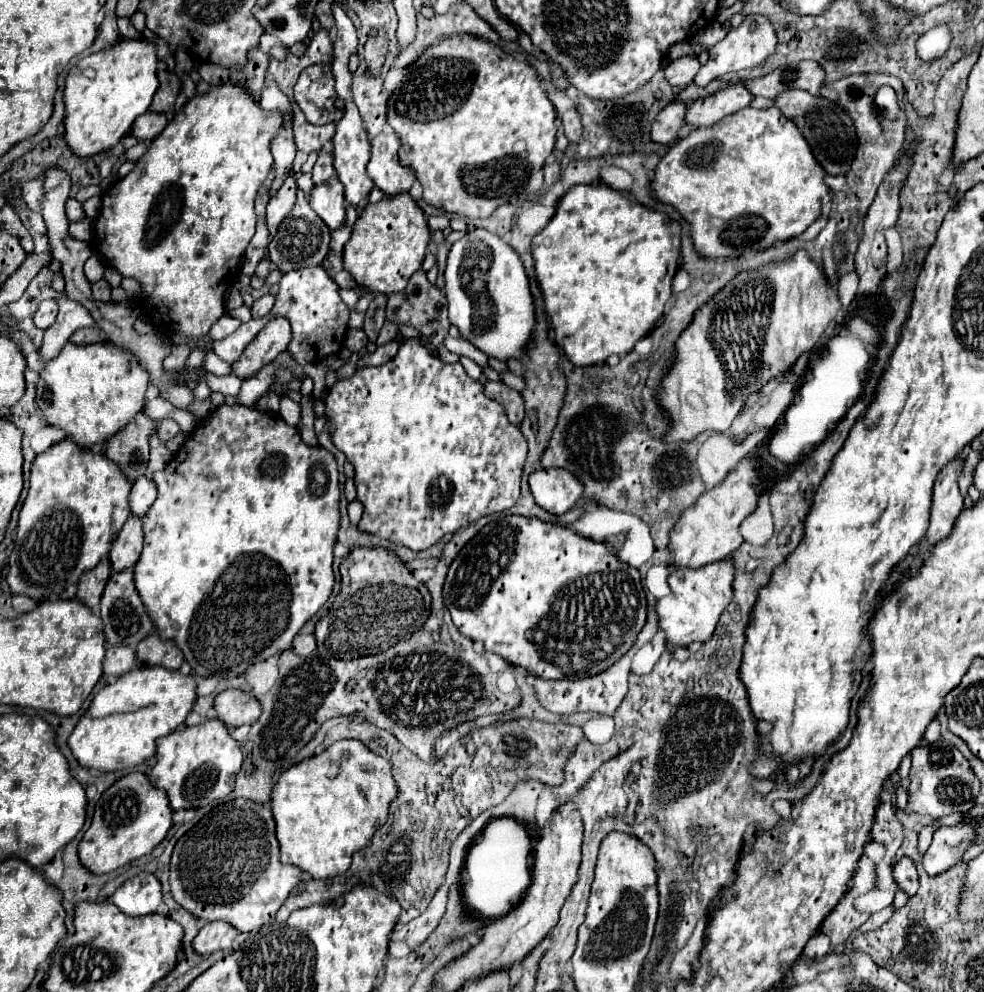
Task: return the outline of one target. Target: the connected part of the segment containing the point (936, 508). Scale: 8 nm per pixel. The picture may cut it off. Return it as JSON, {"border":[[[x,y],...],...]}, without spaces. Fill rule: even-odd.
{"border":[[[961,458],[951,460],[935,480],[933,488],[933,506],[931,506],[931,524],[925,540],[933,546],[939,540],[947,538],[953,530],[953,524],[963,510],[963,498],[959,496],[957,478],[961,476],[965,462]]]}

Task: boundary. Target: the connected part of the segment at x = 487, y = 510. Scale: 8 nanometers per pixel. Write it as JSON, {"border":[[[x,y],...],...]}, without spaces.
{"border":[[[409,338],[401,344],[397,356],[377,368],[357,368],[353,376],[337,380],[325,396],[325,410],[327,416],[333,422],[333,444],[347,456],[347,460],[355,468],[355,486],[357,486],[357,500],[363,504],[363,518],[359,522],[359,528],[369,534],[377,534],[381,538],[387,538],[391,542],[399,542],[415,552],[425,550],[433,544],[437,544],[441,538],[455,534],[461,526],[475,522],[487,514],[509,510],[517,498],[519,498],[519,486],[521,486],[521,472],[527,458],[527,442],[521,436],[519,428],[513,426],[507,420],[507,414],[503,406],[497,400],[491,400],[483,394],[483,384],[479,380],[473,380],[467,376],[465,368],[457,364],[445,364],[441,362],[429,348],[425,348],[417,338]]]}

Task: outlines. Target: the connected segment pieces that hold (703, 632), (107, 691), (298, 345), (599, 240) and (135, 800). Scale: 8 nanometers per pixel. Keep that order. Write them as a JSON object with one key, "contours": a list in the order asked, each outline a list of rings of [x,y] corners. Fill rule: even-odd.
{"contours":[[[[725,558],[695,570],[673,568],[669,576],[669,586],[671,594],[657,602],[659,628],[669,640],[669,650],[675,650],[677,646],[703,644],[711,640],[725,606],[729,606],[729,602],[733,600],[733,560]]],[[[135,666],[125,676],[103,686],[85,716],[69,736],[69,746],[81,766],[99,772],[113,772],[137,766],[157,752],[157,738],[179,728],[197,698],[197,682],[191,674],[173,672],[161,666]]],[[[309,266],[295,272],[289,272],[279,282],[279,294],[271,316],[287,316],[293,328],[293,340],[289,352],[295,356],[299,366],[311,362],[317,364],[323,358],[337,354],[343,346],[349,310],[339,296],[339,286],[321,266]]],[[[583,184],[577,188],[571,188],[557,204],[555,216],[551,218],[551,222],[533,238],[533,258],[535,258],[535,270],[537,270],[537,280],[543,292],[543,300],[545,300],[545,310],[547,316],[551,320],[551,326],[555,330],[555,340],[557,344],[563,346],[563,352],[567,354],[567,358],[575,364],[575,366],[589,366],[589,364],[599,364],[605,362],[611,354],[627,354],[633,350],[635,342],[643,336],[647,336],[655,324],[659,322],[659,318],[665,312],[665,304],[667,300],[673,296],[671,292],[671,282],[679,270],[679,262],[681,262],[681,224],[671,220],[667,214],[651,210],[647,206],[635,204],[631,202],[627,196],[623,196],[623,192],[609,188],[607,184]]],[[[131,772],[103,792],[95,806],[95,816],[79,842],[79,858],[93,874],[105,874],[119,866],[149,854],[169,832],[173,824],[169,798],[159,788],[151,788],[149,778],[141,772]]]]}

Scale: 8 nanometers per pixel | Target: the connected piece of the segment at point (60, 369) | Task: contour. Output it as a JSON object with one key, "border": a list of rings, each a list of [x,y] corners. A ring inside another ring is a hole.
{"border":[[[113,342],[65,344],[61,352],[45,364],[37,382],[37,406],[49,424],[59,426],[79,446],[91,448],[123,428],[143,408],[149,372],[137,364],[137,356],[121,352]]]}

